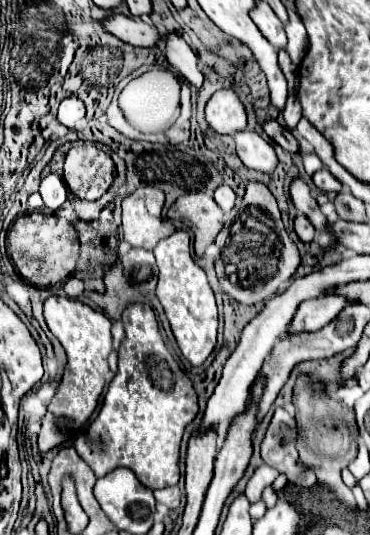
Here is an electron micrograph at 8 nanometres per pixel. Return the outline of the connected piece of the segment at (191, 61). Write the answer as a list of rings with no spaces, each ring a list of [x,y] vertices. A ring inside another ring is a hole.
[[[165,34],[163,42],[167,48],[167,60],[169,64],[183,74],[195,88],[203,86],[203,72],[197,66],[197,56],[195,52],[185,44],[185,40],[177,38],[175,34]]]

